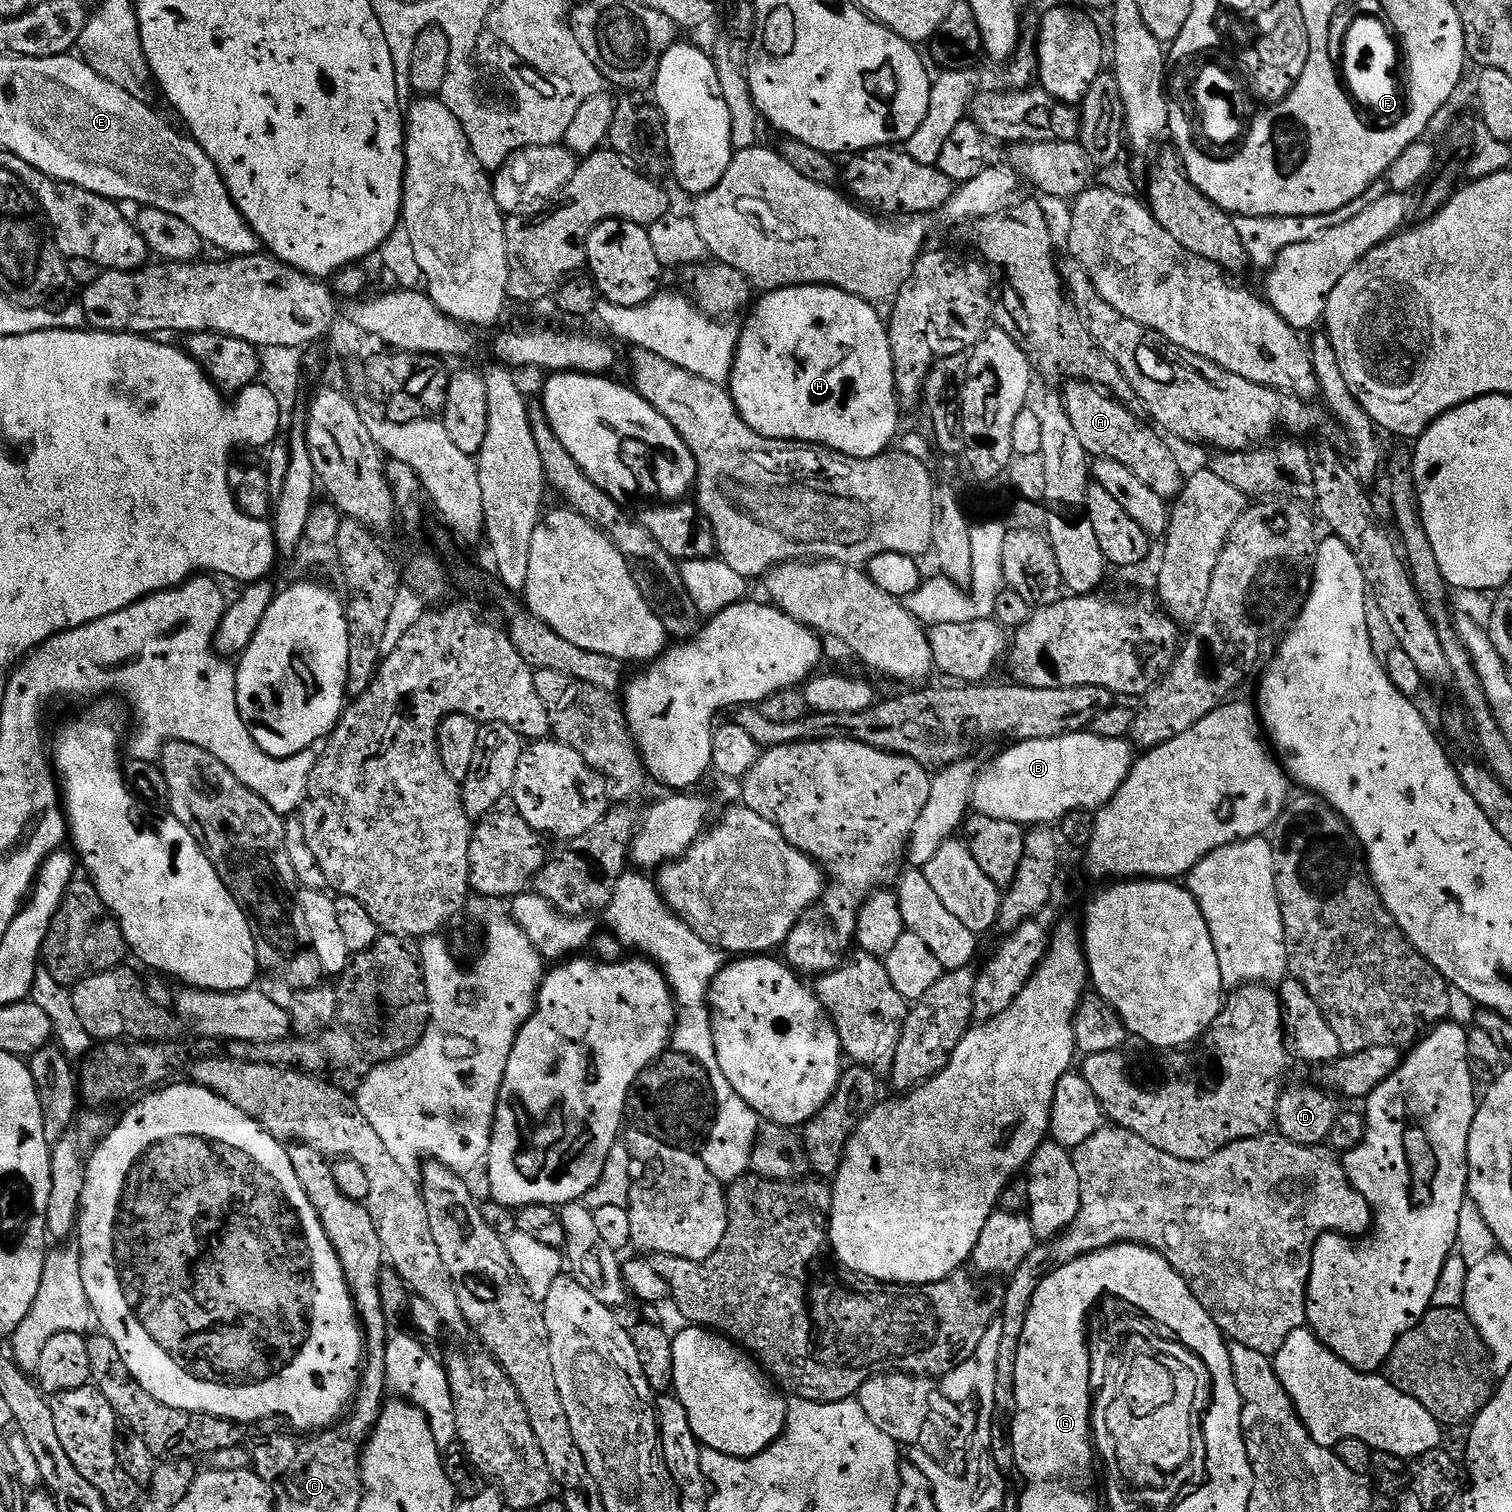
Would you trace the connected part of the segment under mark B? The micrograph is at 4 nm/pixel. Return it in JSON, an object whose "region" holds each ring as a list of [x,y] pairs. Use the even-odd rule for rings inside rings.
{"region":[[[1090,730],[1067,732],[1065,736],[1045,740],[1022,740],[1011,746],[1013,748],[1006,749],[981,776],[979,773],[975,777],[970,804],[983,816],[1002,818],[1025,826],[1059,822],[1075,808],[1103,808],[1120,789],[1134,763],[1134,748],[1127,739],[1102,738]]]}

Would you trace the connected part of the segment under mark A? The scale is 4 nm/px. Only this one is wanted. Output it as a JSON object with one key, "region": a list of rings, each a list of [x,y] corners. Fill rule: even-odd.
{"region":[[[1069,379],[1065,384],[1068,385],[1062,391],[1064,409],[1085,448],[1097,448],[1100,451],[1097,453],[1122,462],[1122,466],[1134,470],[1134,474],[1138,474],[1138,478],[1142,478],[1142,482],[1146,482],[1154,494],[1176,498],[1181,493],[1180,464],[1167,444],[1169,441],[1147,419],[1139,420],[1129,405],[1120,403],[1115,396],[1089,381]]]}

